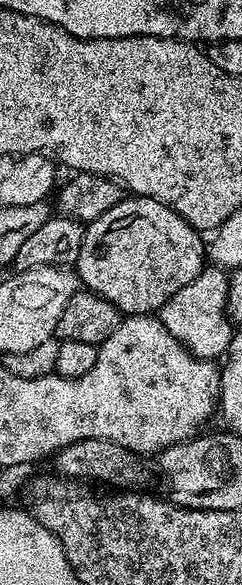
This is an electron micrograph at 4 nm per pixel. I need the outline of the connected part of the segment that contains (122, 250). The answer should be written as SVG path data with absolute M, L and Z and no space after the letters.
M139 196L124 197L110 208L110 212L102 212L98 220L84 226L82 248L74 264L79 281L93 294L110 300L110 304L118 307L124 316L155 315L167 304L168 298L178 292L178 288L186 288L186 284L190 284L190 280L205 268L206 242L201 231L195 230L183 216L174 212L174 208L162 204L157 198Z

